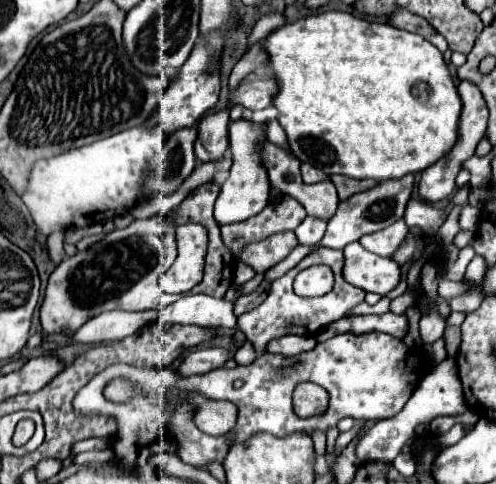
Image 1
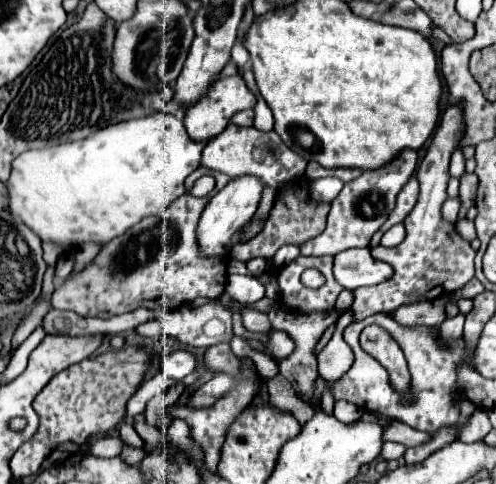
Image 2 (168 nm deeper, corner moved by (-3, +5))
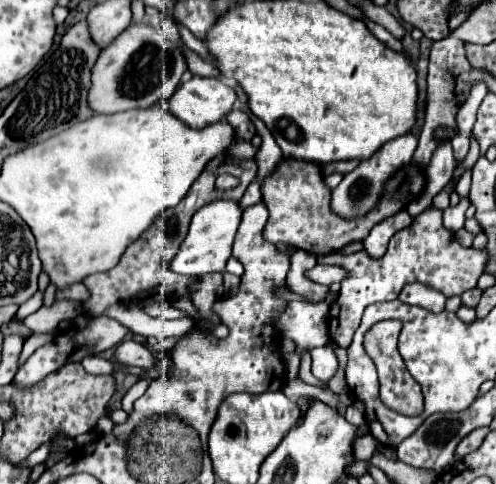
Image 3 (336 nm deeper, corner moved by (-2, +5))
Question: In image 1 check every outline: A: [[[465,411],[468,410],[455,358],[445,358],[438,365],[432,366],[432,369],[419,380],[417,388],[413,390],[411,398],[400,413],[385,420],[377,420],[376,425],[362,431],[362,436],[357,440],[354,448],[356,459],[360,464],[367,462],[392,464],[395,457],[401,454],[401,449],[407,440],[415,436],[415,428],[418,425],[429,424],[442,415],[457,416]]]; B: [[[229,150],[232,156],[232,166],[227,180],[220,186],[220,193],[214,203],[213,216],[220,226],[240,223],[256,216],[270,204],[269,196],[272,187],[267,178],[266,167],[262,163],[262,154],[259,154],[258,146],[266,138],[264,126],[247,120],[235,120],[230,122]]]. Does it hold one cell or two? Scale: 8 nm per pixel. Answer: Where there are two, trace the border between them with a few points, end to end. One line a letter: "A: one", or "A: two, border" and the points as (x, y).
A: one
B: one

